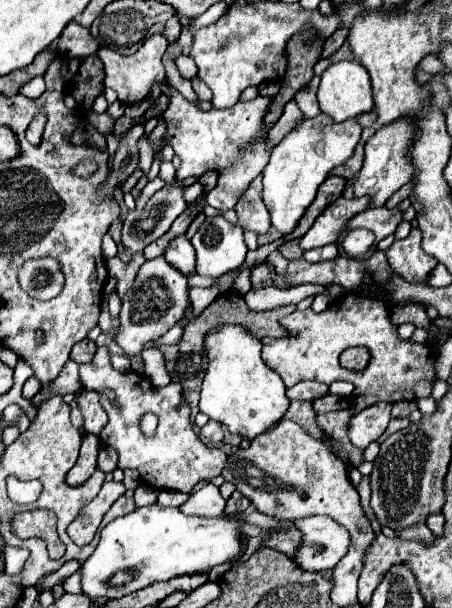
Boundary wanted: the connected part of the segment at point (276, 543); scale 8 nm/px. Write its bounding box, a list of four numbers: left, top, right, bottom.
[265,526,301,556]

